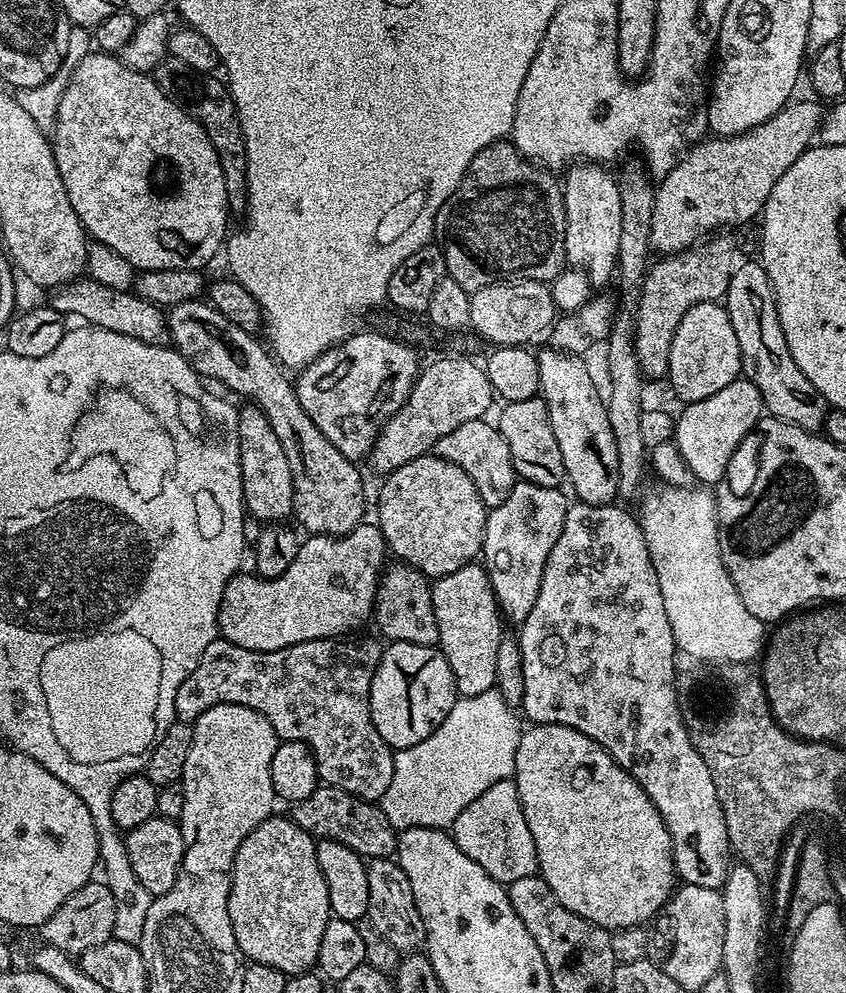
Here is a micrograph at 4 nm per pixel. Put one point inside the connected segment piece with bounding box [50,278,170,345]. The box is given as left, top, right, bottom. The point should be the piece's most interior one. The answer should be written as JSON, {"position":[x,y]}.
{"position":[121,311]}

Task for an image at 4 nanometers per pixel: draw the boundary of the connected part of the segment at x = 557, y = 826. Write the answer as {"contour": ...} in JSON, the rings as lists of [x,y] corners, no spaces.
{"contour":[[[532,724],[529,729],[529,732],[527,729],[521,735],[520,746],[516,751],[514,779],[516,789],[520,795],[520,801],[524,804],[526,822],[534,834],[539,875],[544,877],[544,881],[548,883],[548,889],[554,893],[559,904],[566,906],[566,910],[584,917],[585,920],[598,925],[600,928],[605,928],[608,924],[620,924],[620,916],[616,916],[616,920],[612,920],[612,912],[620,912],[620,904],[636,904],[636,916],[624,916],[624,928],[631,928],[628,920],[636,921],[638,926],[643,925],[648,919],[648,921],[651,921],[659,913],[660,909],[668,903],[674,892],[674,885],[678,880],[674,871],[672,839],[668,836],[668,827],[664,825],[664,820],[660,817],[660,812],[656,809],[656,805],[645,794],[636,779],[609,752],[599,752],[599,745],[593,743],[588,736],[582,735],[578,730],[567,728],[566,726],[558,726],[557,724]]]}

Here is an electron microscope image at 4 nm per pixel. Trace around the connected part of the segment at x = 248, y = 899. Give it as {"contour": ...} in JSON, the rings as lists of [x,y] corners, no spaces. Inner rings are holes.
{"contour":[[[273,814],[246,837],[242,846],[238,846],[231,878],[228,909],[234,926],[234,938],[238,938],[238,946],[245,957],[254,964],[274,966],[287,977],[313,971],[320,958],[322,936],[332,916],[330,894],[322,866],[318,866],[314,837],[287,815]]]}

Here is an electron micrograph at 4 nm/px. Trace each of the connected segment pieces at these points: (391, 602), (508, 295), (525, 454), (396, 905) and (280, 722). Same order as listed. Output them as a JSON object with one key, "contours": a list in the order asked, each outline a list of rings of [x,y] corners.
{"contours":[[[[396,562],[391,568],[392,565],[383,573],[374,614],[374,624],[376,620],[380,627],[379,635],[389,636],[387,639],[392,642],[401,640],[418,646],[439,645],[440,627],[434,614],[433,581],[410,564]]],[[[515,281],[488,284],[470,297],[471,327],[497,347],[521,347],[551,327],[555,319],[549,288],[541,281]]],[[[533,398],[526,402],[505,403],[500,412],[498,427],[506,438],[506,446],[510,446],[512,461],[516,467],[517,477],[528,479],[527,483],[539,486],[544,490],[553,490],[561,483],[565,483],[566,475],[562,450],[558,446],[558,438],[555,437],[548,408],[543,399]]],[[[392,858],[373,859],[368,864],[368,885],[370,902],[366,920],[370,927],[378,930],[378,934],[382,934],[382,938],[386,938],[386,942],[390,942],[390,946],[394,946],[401,954],[423,949],[428,938],[426,926],[416,905],[410,878],[400,863]]],[[[218,638],[206,646],[198,666],[178,686],[176,720],[195,722],[206,710],[219,704],[241,704],[262,713],[274,726],[281,741],[306,742],[316,756],[321,781],[333,788],[341,788],[363,800],[383,801],[384,791],[394,778],[396,757],[393,748],[378,734],[370,714],[370,686],[380,665],[382,644],[376,640],[333,638],[298,642],[273,652],[246,650],[234,642]]]]}

